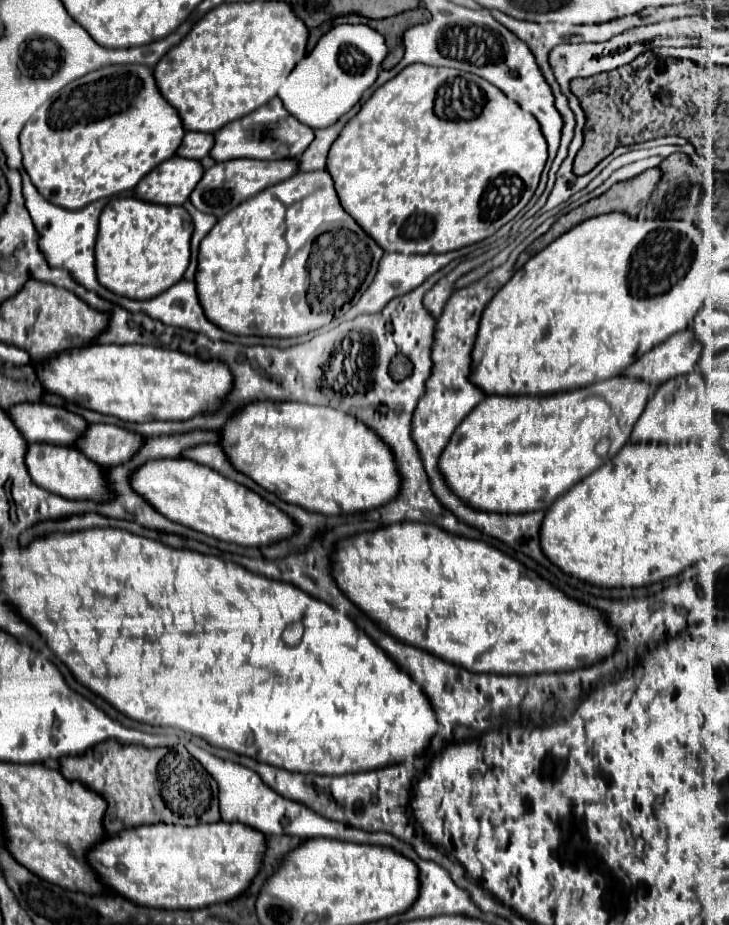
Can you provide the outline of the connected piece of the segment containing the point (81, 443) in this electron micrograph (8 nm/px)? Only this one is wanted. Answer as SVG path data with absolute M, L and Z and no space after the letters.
M89 425L85 435L75 443L79 451L107 469L129 461L143 445L145 437L117 425Z

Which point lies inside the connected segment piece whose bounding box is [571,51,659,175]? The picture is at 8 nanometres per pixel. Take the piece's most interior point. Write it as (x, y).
(618, 103)

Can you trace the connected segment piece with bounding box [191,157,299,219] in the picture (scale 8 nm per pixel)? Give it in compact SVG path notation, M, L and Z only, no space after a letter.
M231 159L223 163L215 163L209 167L203 175L203 179L197 183L195 191L191 193L191 203L203 211L211 213L217 219L221 219L225 213L235 209L245 199L257 195L259 191L277 185L289 177L293 177L299 171L299 161L293 159L279 159L279 161L259 161L259 159Z

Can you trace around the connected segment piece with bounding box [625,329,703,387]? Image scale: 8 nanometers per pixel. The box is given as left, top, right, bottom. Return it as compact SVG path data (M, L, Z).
M691 329L679 331L671 335L665 343L653 347L647 355L635 361L629 369L625 369L625 375L643 377L655 387L675 375L691 373L701 357L703 345L699 339L695 339Z

